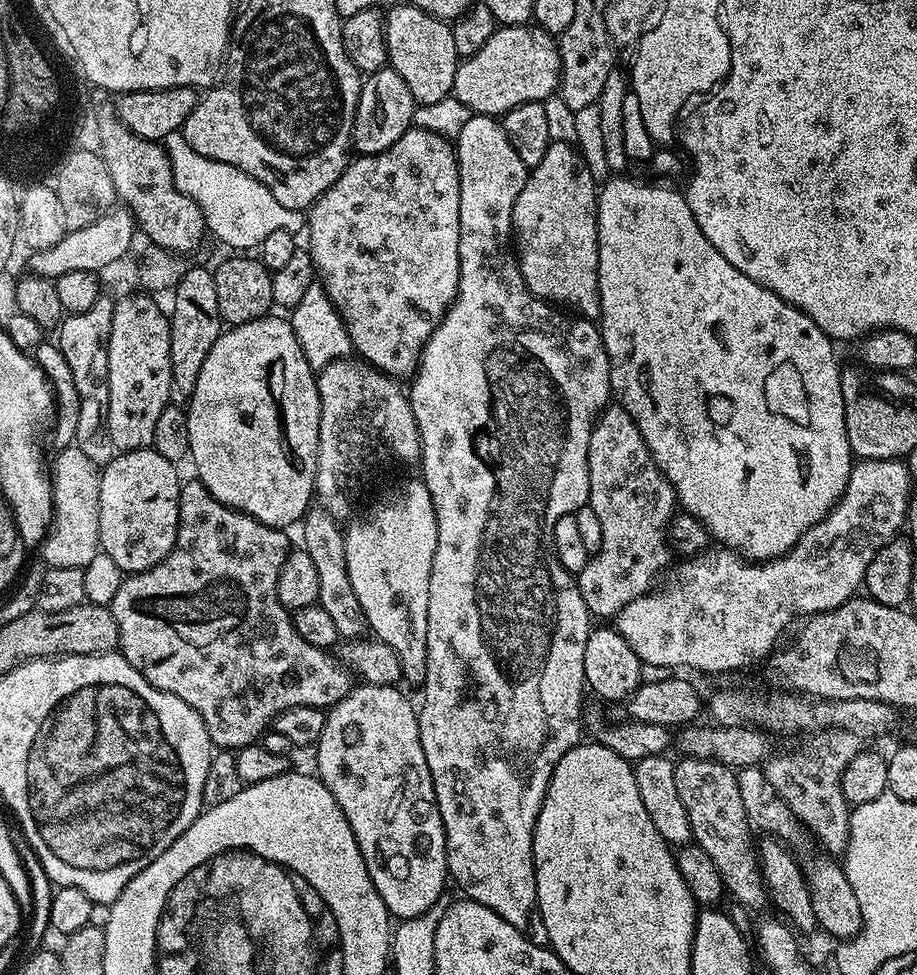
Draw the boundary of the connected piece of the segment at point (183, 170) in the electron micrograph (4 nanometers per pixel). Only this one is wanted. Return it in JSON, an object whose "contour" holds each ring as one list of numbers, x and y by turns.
{"contour":[[183,131,170,134,162,143,168,153,174,186,199,205,204,215,205,229,214,239,232,248,228,250,256,250,252,248,270,239,275,232,296,232,299,228,301,231,301,213,286,210,286,206,282,206,282,202,278,202,278,198,274,198,274,194,270,194,258,178,250,178,250,174,226,162,191,151,184,141]]}

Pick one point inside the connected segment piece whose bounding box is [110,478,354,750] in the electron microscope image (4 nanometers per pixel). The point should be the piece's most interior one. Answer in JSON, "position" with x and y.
{"position":[205,624]}

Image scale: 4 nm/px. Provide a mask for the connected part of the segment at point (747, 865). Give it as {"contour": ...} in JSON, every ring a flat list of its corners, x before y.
{"contour":[[684,758,681,761,681,764,677,763,674,767,674,782,678,785,678,798,682,798,682,806,686,806,688,811,694,843,702,850,706,850,706,854,710,856,710,862,714,862,721,878,724,879,727,895,733,896,739,907,749,910,764,907,767,909,770,904,770,897,764,886,764,877,760,875,758,848,754,840,752,844,754,829,748,822,746,806,742,806,742,796,738,794,736,772,724,764,719,764,716,760]]}

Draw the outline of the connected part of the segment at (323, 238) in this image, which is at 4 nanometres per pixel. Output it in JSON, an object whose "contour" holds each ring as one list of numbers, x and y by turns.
{"contour":[[412,126,409,127,408,131,403,132,398,138,398,142,394,142,394,146,390,146,373,156,357,155,334,182,334,186,325,190,313,202,311,208,307,209,306,232,308,228,308,244,306,244,306,250,312,256,312,265,316,268,318,283,330,298,332,305,340,311,340,316,344,320,346,330,352,339,355,355,363,363,375,368,378,372,383,372,386,376,393,378,411,377,415,373,426,342,432,337,432,331,440,325,440,319,447,314,448,307,456,300,458,274,460,273,460,259,458,258,459,193,460,183,458,182,458,162,456,161,455,147,437,132,431,132,428,128]]}

